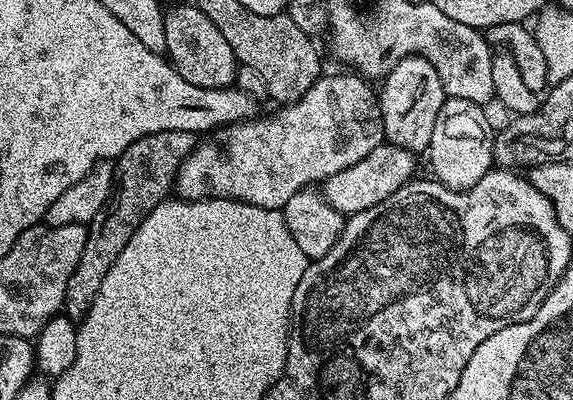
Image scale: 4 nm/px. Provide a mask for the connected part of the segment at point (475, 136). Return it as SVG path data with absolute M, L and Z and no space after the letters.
M456 96L448 97L442 104L437 123L433 126L427 158L433 168L434 179L445 187L463 192L492 171L495 164L492 158L495 128L491 126L486 112L482 105Z

